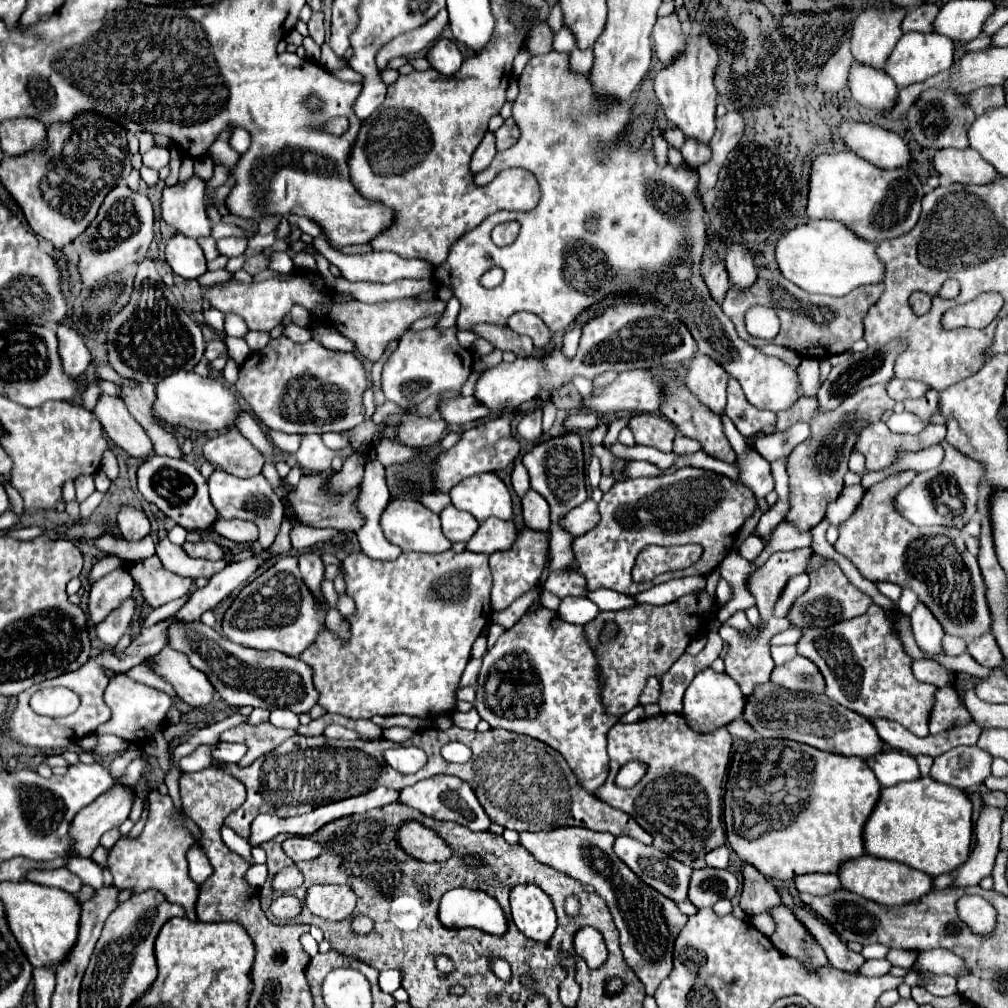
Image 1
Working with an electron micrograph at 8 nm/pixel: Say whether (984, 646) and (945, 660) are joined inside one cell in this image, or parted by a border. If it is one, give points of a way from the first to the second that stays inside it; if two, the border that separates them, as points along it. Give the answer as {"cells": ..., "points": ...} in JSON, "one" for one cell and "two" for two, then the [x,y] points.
{"cells":"two","points":[[967,652],[978,664],[995,670]]}

